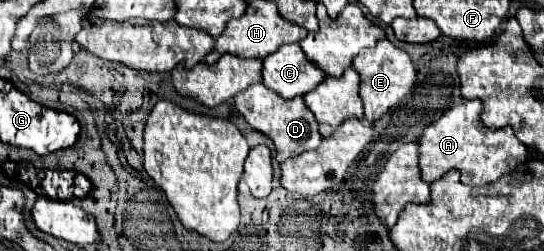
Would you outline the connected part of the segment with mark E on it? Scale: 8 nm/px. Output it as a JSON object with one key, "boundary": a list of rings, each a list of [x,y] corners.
{"boundary":[[[378,40],[376,46],[362,50],[352,64],[360,74],[360,98],[364,102],[364,116],[366,120],[374,122],[382,118],[390,108],[402,102],[406,94],[414,90],[416,84],[416,68],[412,64],[412,58],[402,48],[394,46],[390,40]]]}

